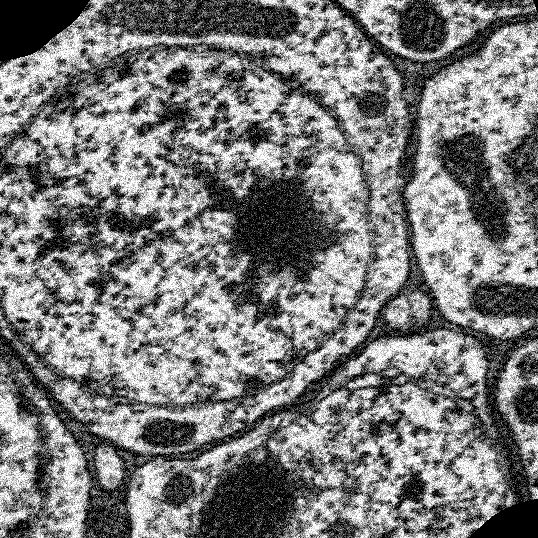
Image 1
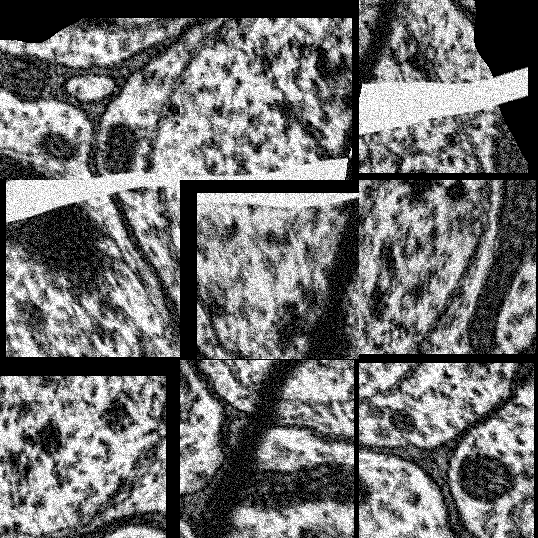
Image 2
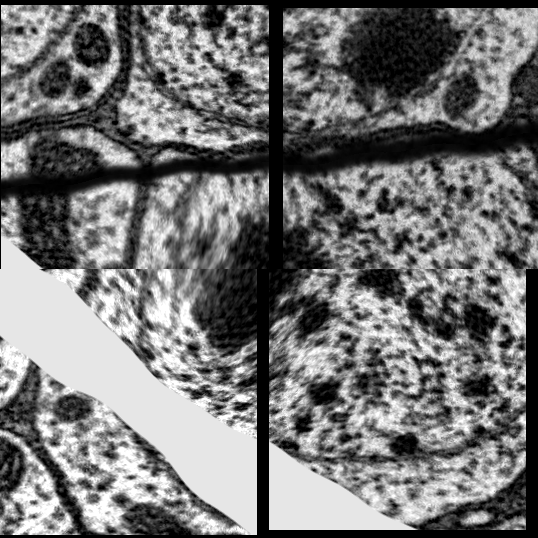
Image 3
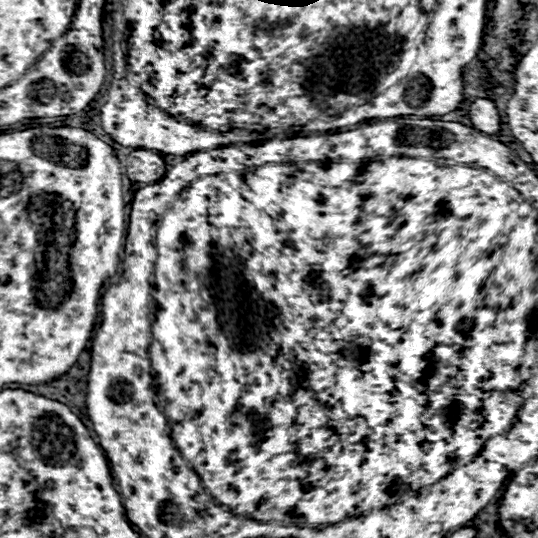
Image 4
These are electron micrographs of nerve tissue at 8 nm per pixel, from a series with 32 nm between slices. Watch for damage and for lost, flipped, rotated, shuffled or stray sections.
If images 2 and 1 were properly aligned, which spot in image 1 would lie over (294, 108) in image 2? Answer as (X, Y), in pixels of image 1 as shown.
(100, 273)

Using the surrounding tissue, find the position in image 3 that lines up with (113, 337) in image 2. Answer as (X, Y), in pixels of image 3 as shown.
(305, 70)

